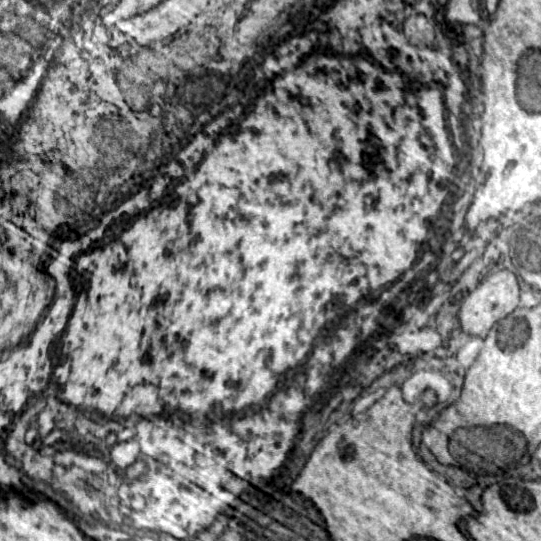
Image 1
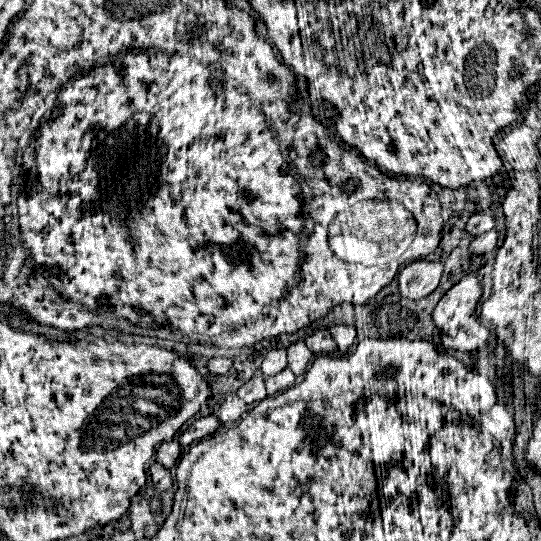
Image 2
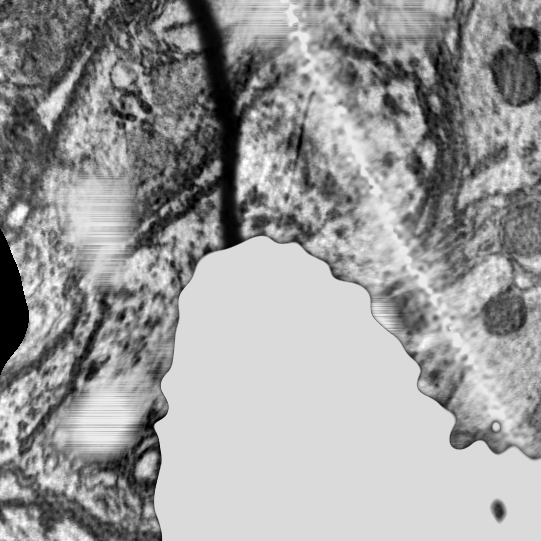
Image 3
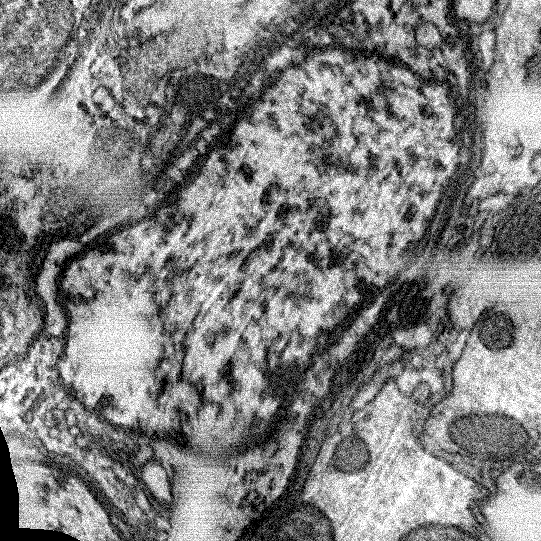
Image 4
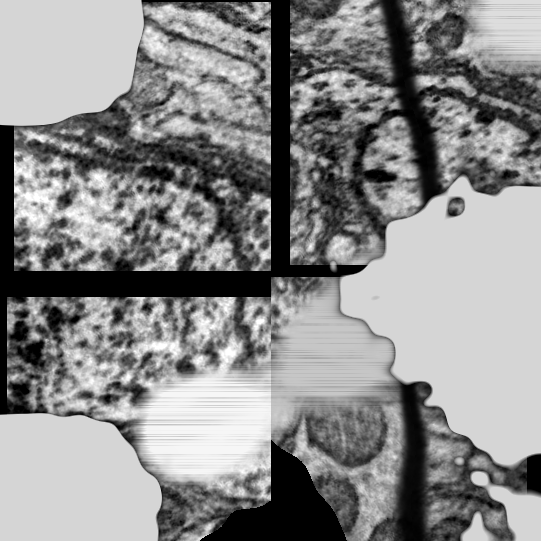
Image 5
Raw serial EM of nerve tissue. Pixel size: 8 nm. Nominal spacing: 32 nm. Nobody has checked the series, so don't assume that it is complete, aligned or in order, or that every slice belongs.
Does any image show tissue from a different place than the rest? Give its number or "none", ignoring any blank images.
2

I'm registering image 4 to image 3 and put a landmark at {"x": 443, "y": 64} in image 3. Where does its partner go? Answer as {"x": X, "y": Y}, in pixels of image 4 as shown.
{"x": 474, "y": 69}

